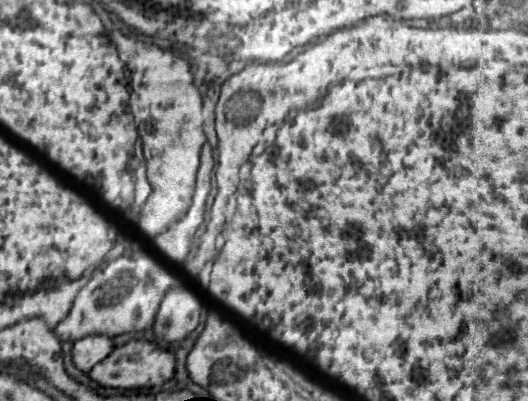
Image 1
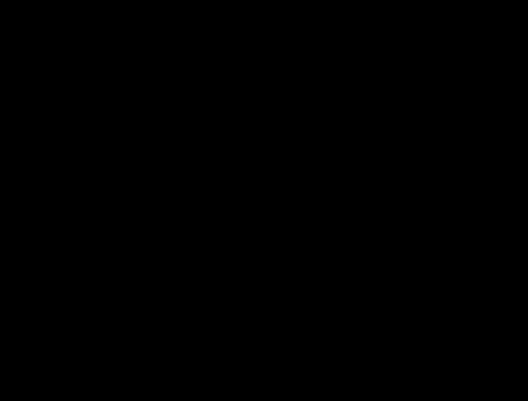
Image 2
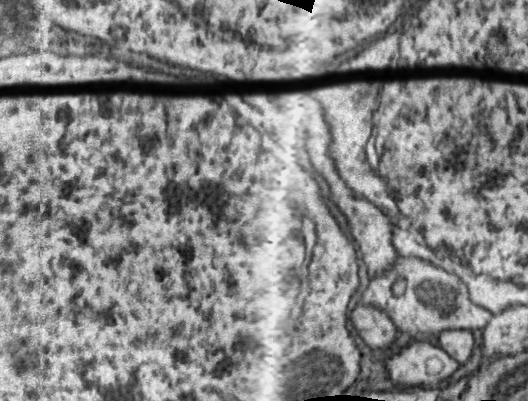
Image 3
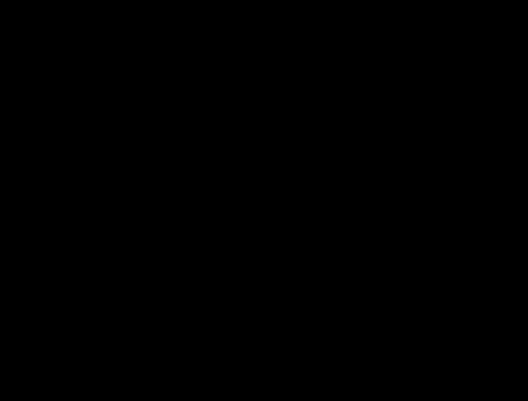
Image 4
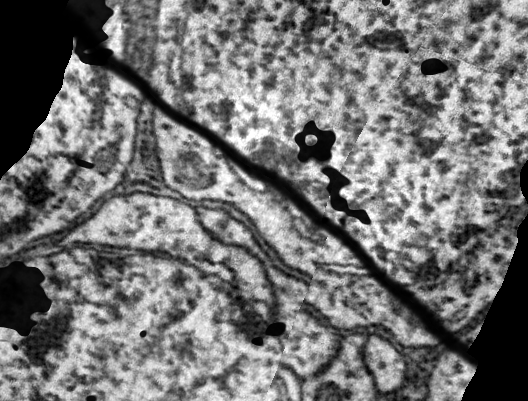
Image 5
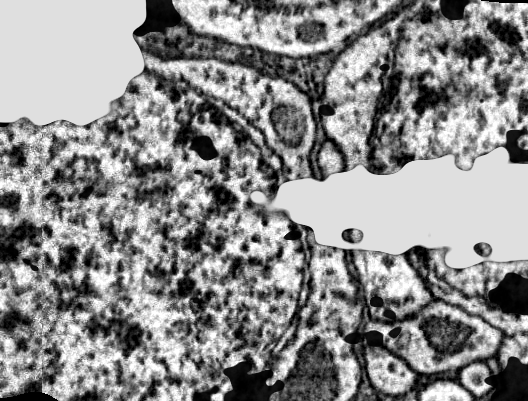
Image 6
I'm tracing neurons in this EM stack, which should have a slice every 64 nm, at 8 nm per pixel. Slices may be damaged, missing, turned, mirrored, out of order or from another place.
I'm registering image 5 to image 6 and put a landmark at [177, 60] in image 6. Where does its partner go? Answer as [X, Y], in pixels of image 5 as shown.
[156, 71]

